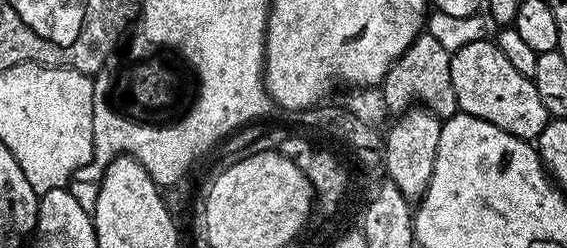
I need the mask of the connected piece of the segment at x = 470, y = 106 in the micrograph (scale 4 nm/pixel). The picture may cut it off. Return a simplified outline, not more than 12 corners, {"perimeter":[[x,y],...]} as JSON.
{"perimeter":[[479,39],[451,52],[463,114],[535,141],[536,84]]}

